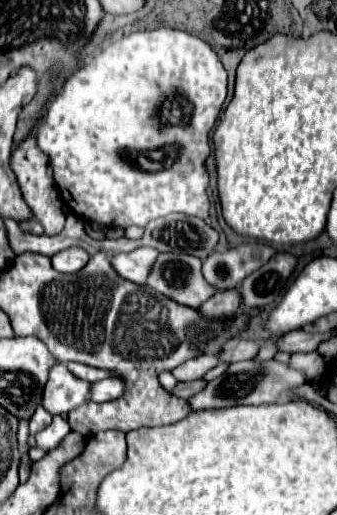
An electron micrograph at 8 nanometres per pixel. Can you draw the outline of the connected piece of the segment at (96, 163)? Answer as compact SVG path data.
M159 27L153 31L133 33L133 35L127 35L119 41L115 41L113 45L109 45L109 49L103 49L99 55L95 55L91 61L87 61L79 71L75 71L65 81L61 93L53 99L53 103L51 103L51 107L49 107L45 119L41 121L41 127L39 127L37 141L39 141L41 151L45 151L51 159L53 177L55 177L55 183L57 183L57 189L59 189L63 203L67 203L67 207L73 209L79 217L85 217L85 219L95 221L95 223L103 223L107 227L121 227L121 229L125 229L129 225L145 227L149 221L153 221L157 217L165 217L169 213L187 213L187 215L207 219L209 217L209 205L211 205L209 197L207 197L209 173L205 169L205 161L211 153L209 131L213 129L213 125L221 113L225 97L227 97L227 71L223 69L219 55L209 47L209 43L197 39L195 35L189 35L189 33L179 31L179 29Z

